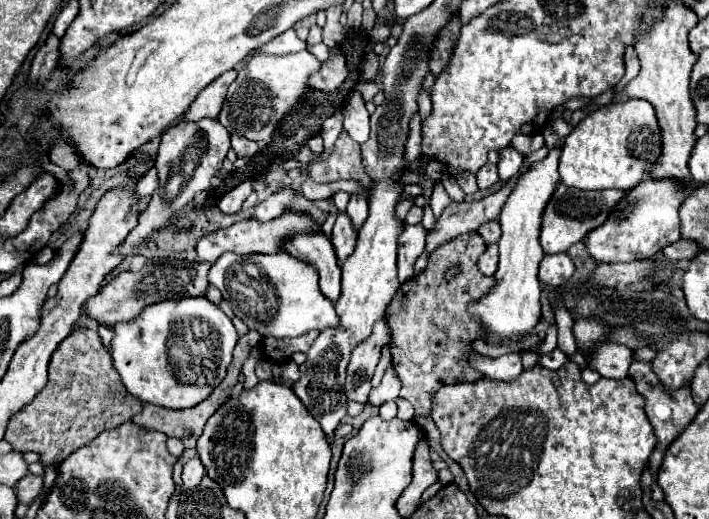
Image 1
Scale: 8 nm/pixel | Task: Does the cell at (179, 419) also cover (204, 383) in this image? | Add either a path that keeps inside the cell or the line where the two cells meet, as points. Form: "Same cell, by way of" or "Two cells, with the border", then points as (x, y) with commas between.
Two cells, with the border (144, 405), (152, 404), (168, 409), (191, 409), (193, 406), (198, 406), (225, 378), (239, 338)

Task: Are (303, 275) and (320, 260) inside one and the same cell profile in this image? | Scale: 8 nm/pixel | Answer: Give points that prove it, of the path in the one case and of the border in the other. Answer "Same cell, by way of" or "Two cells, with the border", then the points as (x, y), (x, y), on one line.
Two cells, with the border (284, 251), (300, 261), (306, 262), (316, 270), (321, 292), (334, 303)

